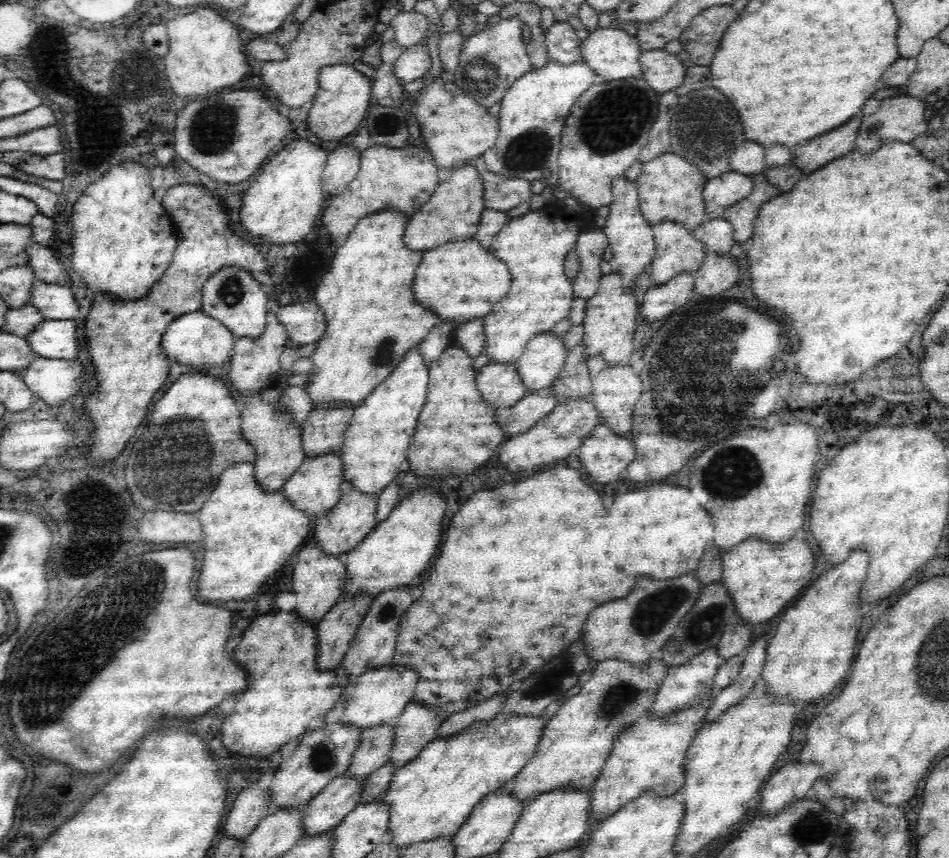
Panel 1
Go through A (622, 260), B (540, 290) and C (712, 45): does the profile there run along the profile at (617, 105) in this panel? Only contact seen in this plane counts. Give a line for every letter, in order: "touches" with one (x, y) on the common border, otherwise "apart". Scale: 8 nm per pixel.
A: touches (611, 188)
B: touches (578, 200)
C: apart

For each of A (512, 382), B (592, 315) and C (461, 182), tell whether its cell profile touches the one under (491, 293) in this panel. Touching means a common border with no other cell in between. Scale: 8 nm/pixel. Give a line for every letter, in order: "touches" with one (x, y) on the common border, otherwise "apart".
A: apart
B: apart
C: touches (448, 241)

